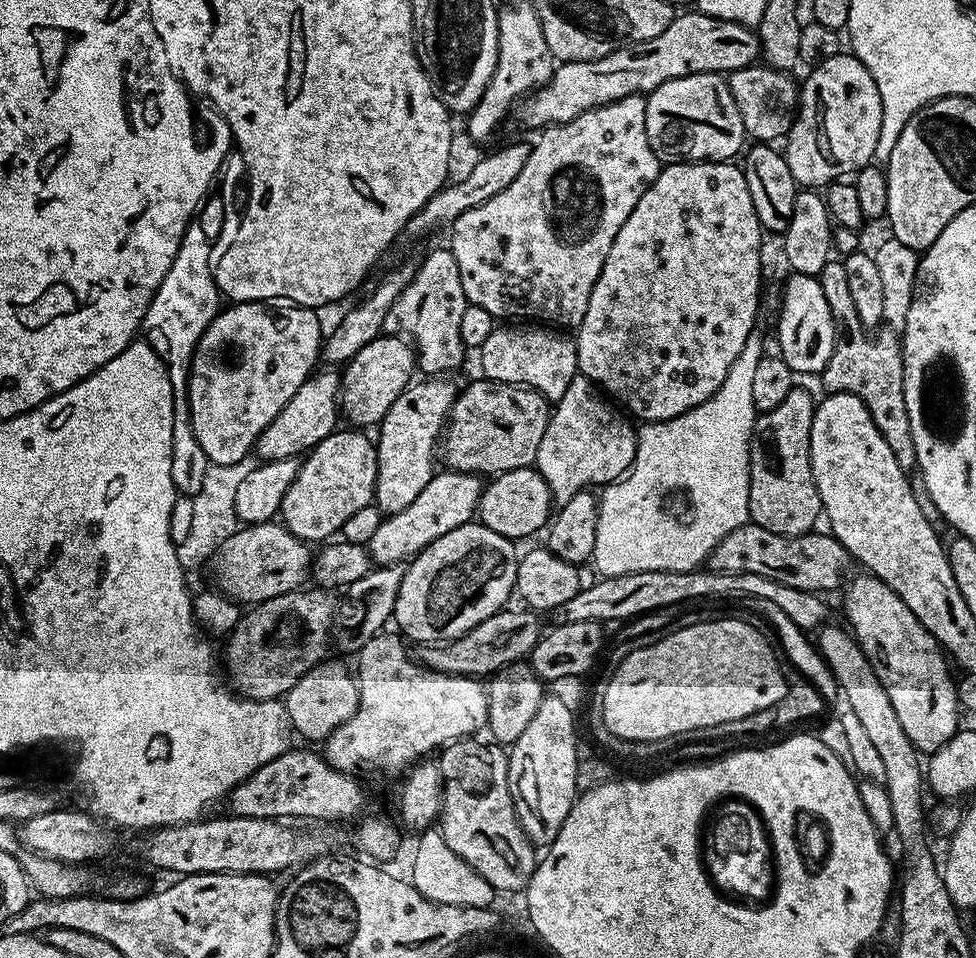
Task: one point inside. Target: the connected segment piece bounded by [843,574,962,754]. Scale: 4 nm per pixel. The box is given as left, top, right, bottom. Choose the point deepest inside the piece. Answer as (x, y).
(910, 664)

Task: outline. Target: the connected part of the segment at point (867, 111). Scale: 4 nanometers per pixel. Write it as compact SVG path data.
M851 54L828 57L809 72L812 73L805 78L804 84L802 80L798 88L798 111L786 137L786 155L790 174L794 174L797 185L816 190L841 178L851 177L873 163L878 130L882 130L882 98L870 70L866 70L863 62Z

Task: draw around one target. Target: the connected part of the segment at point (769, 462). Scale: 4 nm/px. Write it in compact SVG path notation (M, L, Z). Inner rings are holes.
M793 386L774 410L759 413L752 427L748 515L751 523L774 534L804 536L817 527L816 519L822 516L810 458L810 426L817 403L817 397L812 397L806 389Z

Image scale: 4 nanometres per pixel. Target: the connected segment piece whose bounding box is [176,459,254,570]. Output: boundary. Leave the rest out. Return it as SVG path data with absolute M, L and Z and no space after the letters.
M251 459L233 464L209 463L206 478L202 481L202 490L191 497L194 502L194 519L190 525L190 534L186 534L186 542L178 545L176 553L180 564L186 570L192 570L199 564L207 565L212 557L220 550L222 542L236 533L238 521L234 510L234 498L238 495L238 485L242 478L250 474L254 464Z

